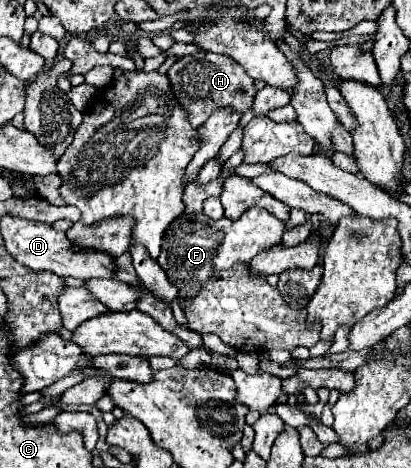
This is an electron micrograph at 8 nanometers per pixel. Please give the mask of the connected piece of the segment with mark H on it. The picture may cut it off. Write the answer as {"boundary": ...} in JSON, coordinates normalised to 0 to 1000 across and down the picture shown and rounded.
{"boundary":[[[501,109],[448,118],[414,143],[409,165],[418,173],[428,212],[448,233],[462,237],[462,263],[472,267],[472,276],[482,276],[511,250],[511,241],[540,229],[569,229],[579,241],[599,241],[618,220],[618,169],[608,169],[608,160],[599,160],[594,147],[550,118]]]}

